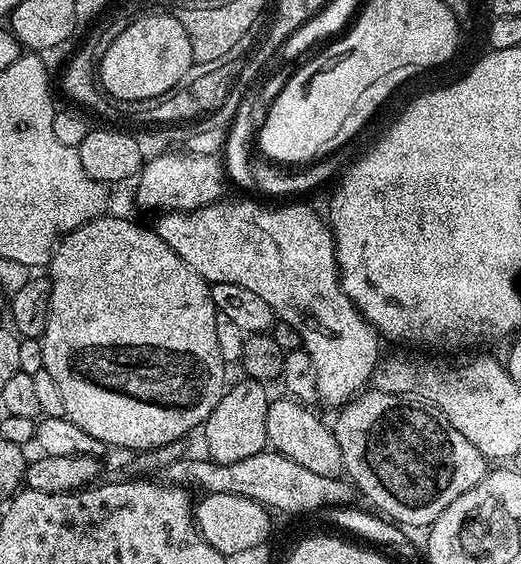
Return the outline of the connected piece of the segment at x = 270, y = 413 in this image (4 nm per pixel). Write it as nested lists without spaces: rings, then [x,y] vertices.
[[[292,398],[284,399],[274,399],[267,410],[268,447],[274,452],[291,458],[291,462],[299,462],[299,466],[311,470],[314,474],[340,477],[345,463],[341,457],[339,442],[335,438],[332,427],[328,423],[324,424],[309,409],[312,407]]]

